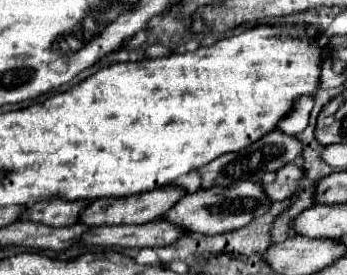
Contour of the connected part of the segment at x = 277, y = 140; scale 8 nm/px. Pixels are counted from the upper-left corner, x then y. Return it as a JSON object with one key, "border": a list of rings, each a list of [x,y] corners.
{"border":[[[280,130],[272,132],[270,136],[264,136],[262,140],[258,140],[258,144],[250,144],[250,148],[244,148],[242,152],[232,152],[232,154],[224,154],[218,160],[212,160],[210,164],[200,168],[200,174],[204,178],[202,188],[214,188],[214,186],[230,186],[242,180],[250,180],[250,182],[262,182],[266,174],[276,174],[282,166],[294,162],[296,158],[302,156],[302,142],[296,136],[284,134]]]}

